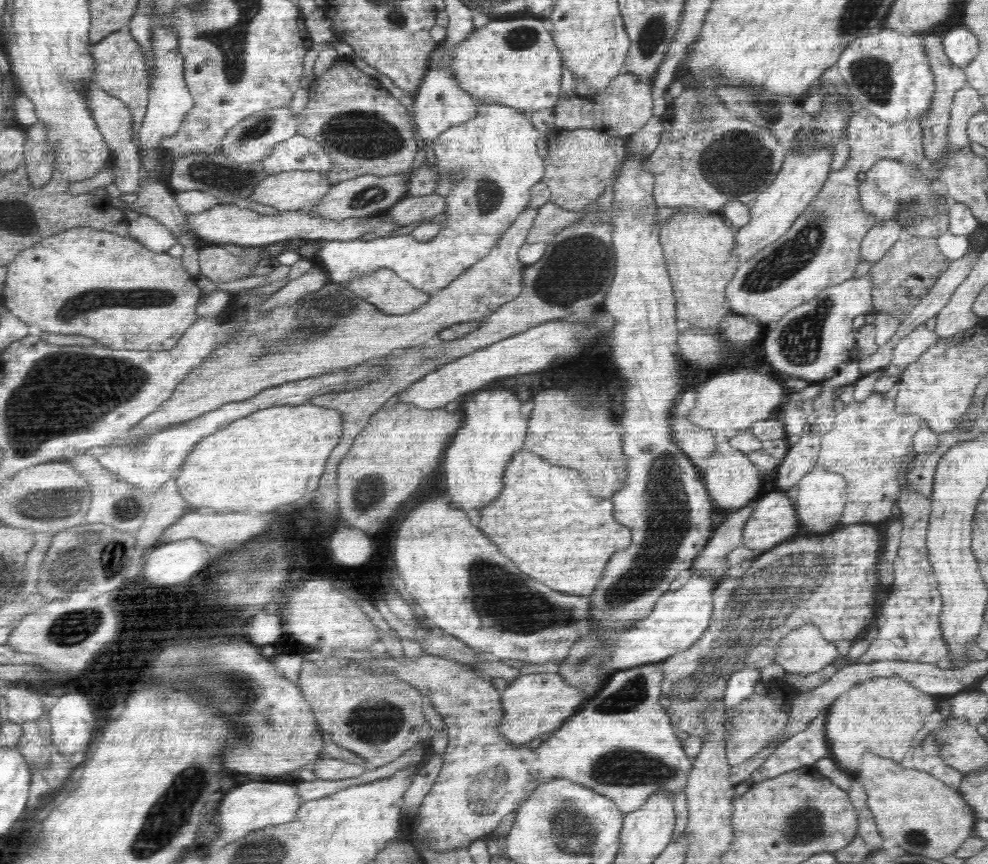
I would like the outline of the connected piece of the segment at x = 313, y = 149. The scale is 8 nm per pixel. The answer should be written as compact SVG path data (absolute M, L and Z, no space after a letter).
M296 133L296 136L275 144L272 154L262 159L261 165L270 175L298 170L328 174L332 170L332 159L318 142Z

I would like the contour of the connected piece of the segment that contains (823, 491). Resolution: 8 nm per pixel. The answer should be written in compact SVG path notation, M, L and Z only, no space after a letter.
M816 464L808 474L801 478L797 486L798 494L796 494L795 512L804 530L810 530L820 535L833 532L841 527L838 522L842 518L845 504L848 501L848 484L841 474L822 470Z

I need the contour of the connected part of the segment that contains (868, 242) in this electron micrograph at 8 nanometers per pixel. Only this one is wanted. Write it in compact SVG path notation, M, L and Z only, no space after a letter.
M885 221L882 225L875 226L871 234L867 235L860 249L861 260L876 265L877 262L890 250L890 248L903 238L902 226L892 221Z

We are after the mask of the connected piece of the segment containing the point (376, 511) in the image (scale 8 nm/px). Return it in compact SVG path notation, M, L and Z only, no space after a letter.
M397 395L390 397L372 414L368 426L337 466L340 526L359 528L373 537L386 522L384 518L390 518L398 504L430 476L428 472L435 472L462 423L463 411L457 406L424 410L399 402Z

